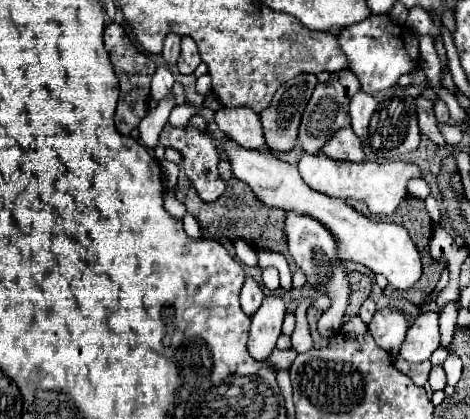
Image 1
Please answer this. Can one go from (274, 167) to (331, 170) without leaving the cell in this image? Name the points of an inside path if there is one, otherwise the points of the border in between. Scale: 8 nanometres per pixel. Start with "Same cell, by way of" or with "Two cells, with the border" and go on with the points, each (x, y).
Two cells, with the border (297, 166), (300, 177), (302, 177), (308, 187), (328, 197), (345, 200)

